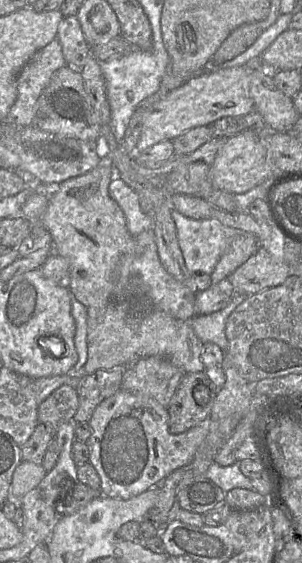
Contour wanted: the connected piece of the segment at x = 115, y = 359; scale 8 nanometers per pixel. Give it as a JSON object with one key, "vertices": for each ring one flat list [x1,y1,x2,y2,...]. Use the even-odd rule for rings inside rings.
{"vertices":[[112,153,101,157,99,164,89,172,70,178,53,189,48,206,39,223,51,234,53,252,66,258,70,266,72,297,87,310,88,358,82,367,82,375,90,375,100,369,125,368,141,358,162,356,185,373,202,372,205,365,201,360,203,343,188,322,175,319,155,308,145,295,122,295,117,297,118,265,126,253,135,250,136,236,128,228,126,217,117,202,109,194,108,187,115,178]]}

